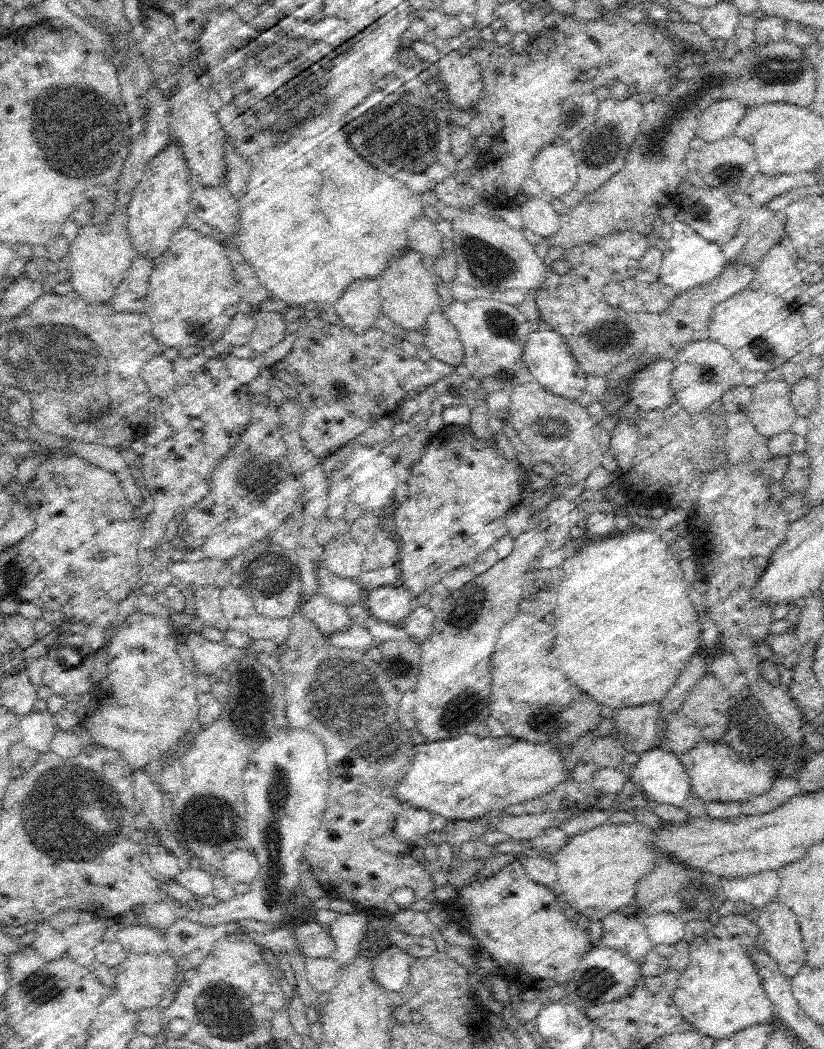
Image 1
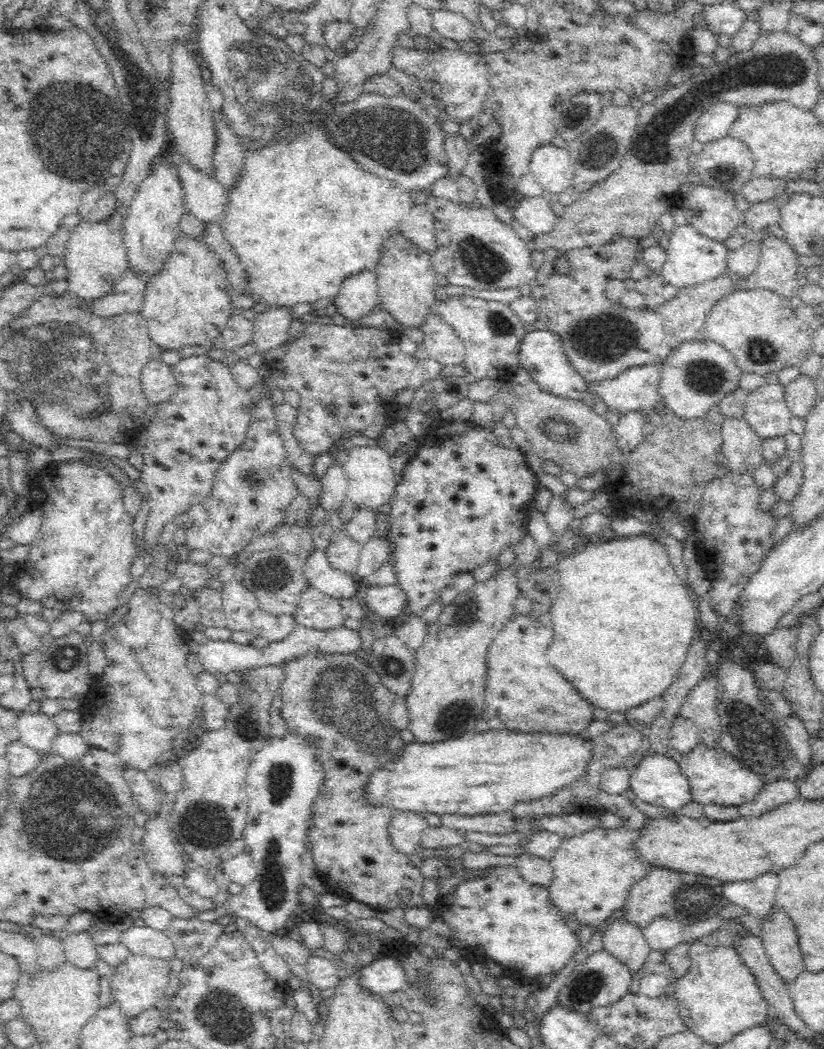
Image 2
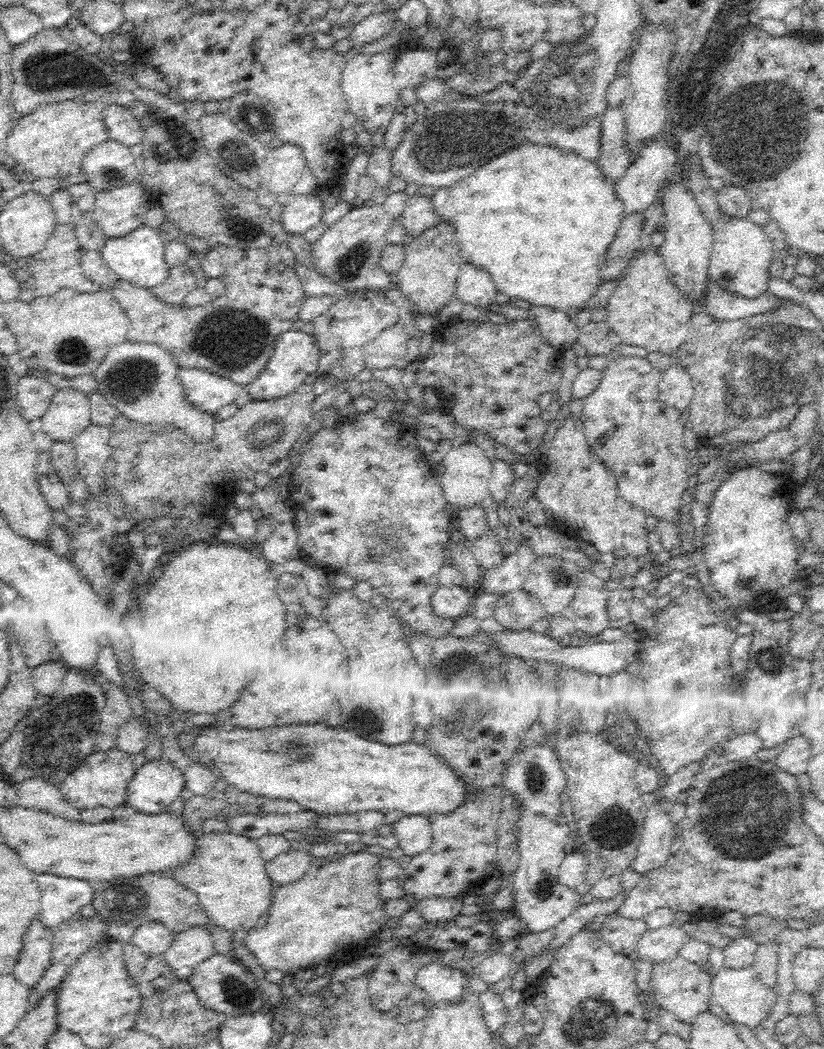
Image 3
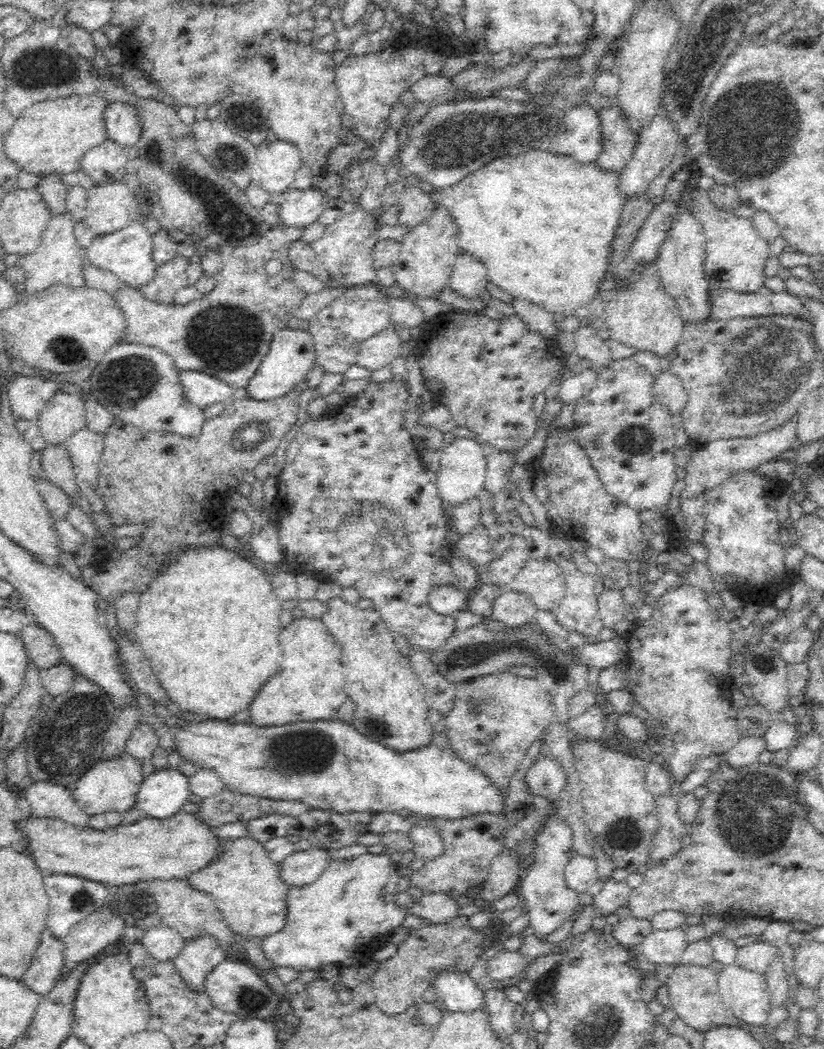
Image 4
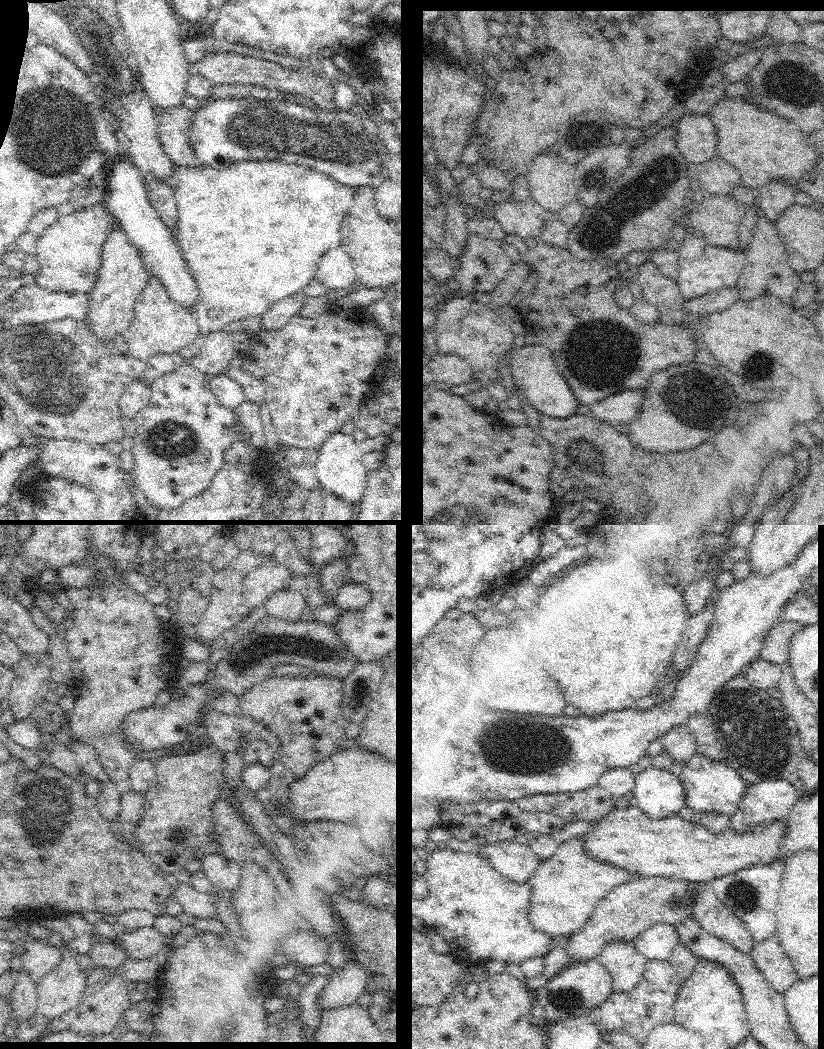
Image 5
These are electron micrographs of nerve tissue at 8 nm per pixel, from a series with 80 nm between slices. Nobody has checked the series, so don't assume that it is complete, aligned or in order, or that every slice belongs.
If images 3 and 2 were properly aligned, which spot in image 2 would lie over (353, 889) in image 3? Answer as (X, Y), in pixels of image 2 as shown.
(462, 890)

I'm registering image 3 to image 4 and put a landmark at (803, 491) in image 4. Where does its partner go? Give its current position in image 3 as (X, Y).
(811, 492)

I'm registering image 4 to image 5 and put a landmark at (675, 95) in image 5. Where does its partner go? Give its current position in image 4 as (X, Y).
(153, 79)

